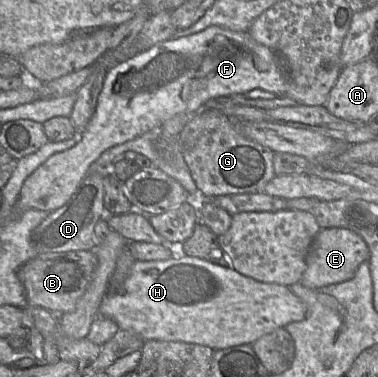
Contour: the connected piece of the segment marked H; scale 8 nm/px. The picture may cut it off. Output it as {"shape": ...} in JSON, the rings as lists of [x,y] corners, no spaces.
{"shape":[[[175,254],[167,260],[136,260],[122,285],[107,293],[98,309],[99,314],[116,322],[120,329],[135,333],[145,341],[181,341],[205,345],[214,350],[253,344],[277,328],[303,320],[306,312],[306,304],[289,286],[260,282],[230,266],[182,254]]]}

